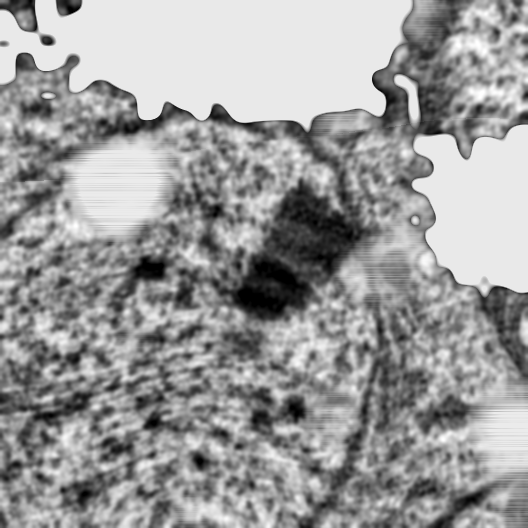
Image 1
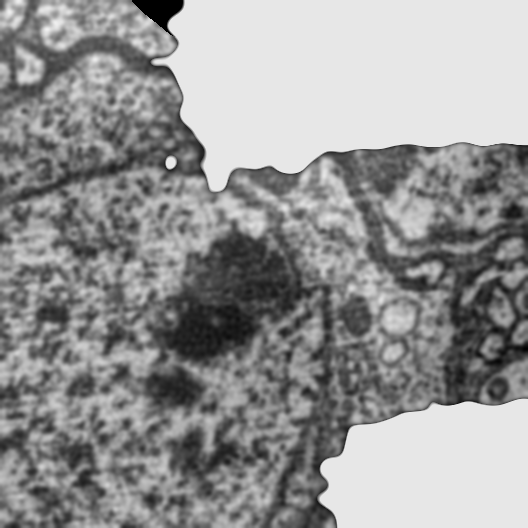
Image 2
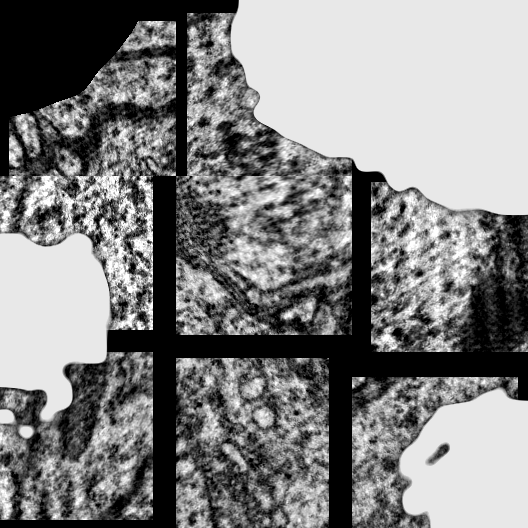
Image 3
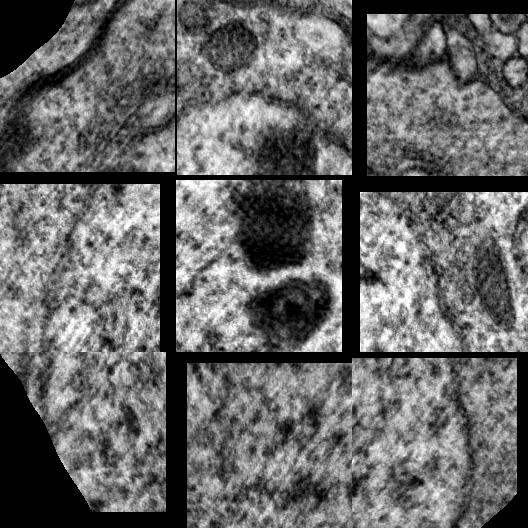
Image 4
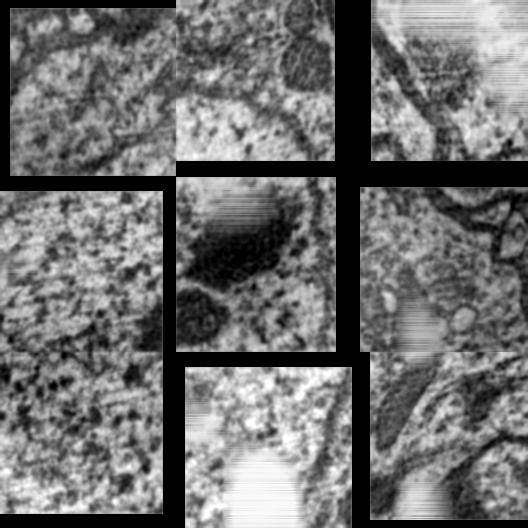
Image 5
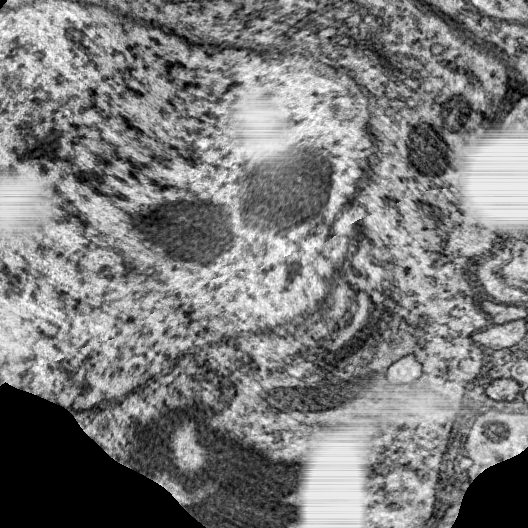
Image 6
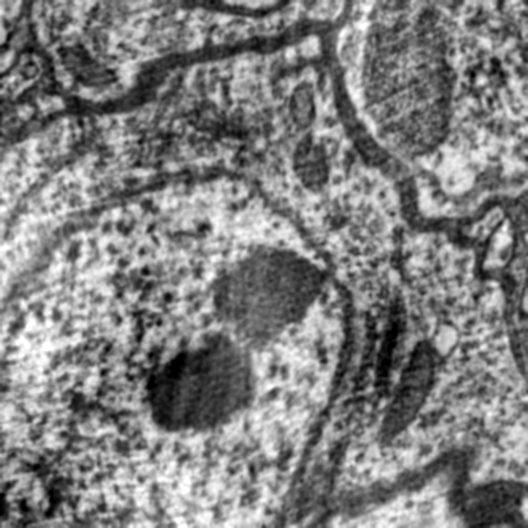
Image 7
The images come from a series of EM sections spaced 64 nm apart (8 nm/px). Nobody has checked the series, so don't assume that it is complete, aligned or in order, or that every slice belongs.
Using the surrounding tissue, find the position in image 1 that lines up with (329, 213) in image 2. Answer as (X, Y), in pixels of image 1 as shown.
(396, 163)

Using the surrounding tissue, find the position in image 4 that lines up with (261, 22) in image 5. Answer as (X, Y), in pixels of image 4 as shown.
(166, 45)

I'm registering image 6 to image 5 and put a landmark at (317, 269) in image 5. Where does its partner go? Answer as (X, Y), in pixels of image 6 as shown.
(342, 257)

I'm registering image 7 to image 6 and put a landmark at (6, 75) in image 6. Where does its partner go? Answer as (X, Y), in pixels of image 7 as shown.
(5, 399)

